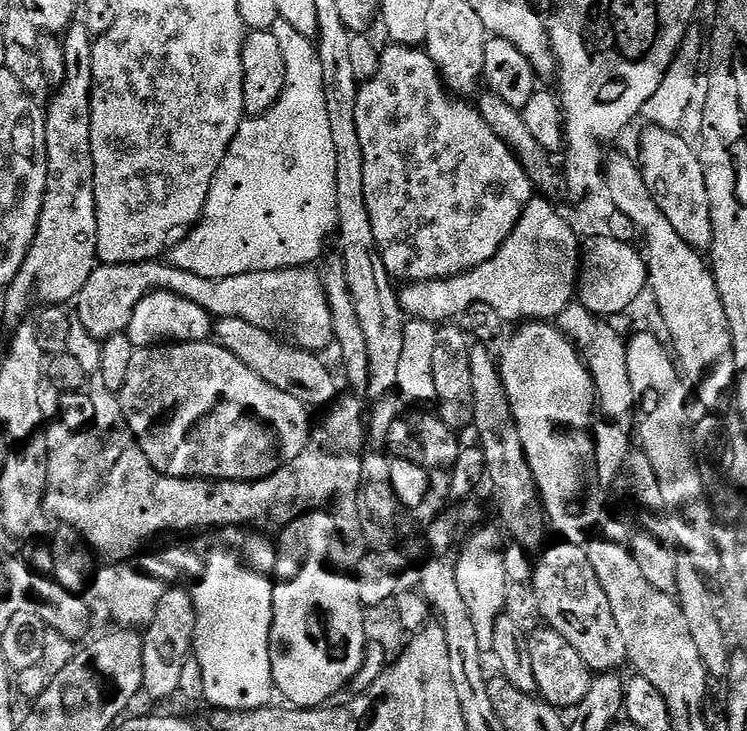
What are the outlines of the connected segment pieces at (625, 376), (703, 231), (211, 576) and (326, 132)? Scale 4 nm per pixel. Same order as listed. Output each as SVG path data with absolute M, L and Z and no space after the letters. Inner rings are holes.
M579 302L569 304L560 317L557 317L556 322L560 331L576 345L588 367L595 382L601 415L622 429L629 429L635 421L635 400L630 383L630 372L627 369L627 341Z
M650 126L640 138L638 165L646 188L680 238L694 249L709 249L713 238L709 195L706 191L704 168L695 147L672 131Z
M210 558L204 568L204 580L198 590L190 590L196 615L196 637L192 639L192 652L202 668L204 700L212 703L213 709L254 710L266 708L273 703L274 685L272 683L272 667L270 666L270 630L272 629L272 586L262 578L254 582L252 578L240 570L234 562L220 562L220 558Z
M278 19L271 28L274 38L278 38L278 46L282 46L282 58L286 66L286 82L278 102L269 112L263 112L261 116L246 118L238 126L238 134L234 134L234 142L226 150L226 158L222 158L222 166L218 166L218 174L214 174L210 194L206 198L204 212L200 220L185 235L183 240L173 244L170 249L170 263L173 268L186 270L190 274L198 274L198 278L210 278L221 280L230 278L234 274L246 274L247 272L277 272L283 268L303 268L312 266L316 259L324 252L328 239L333 239L338 228L336 214L336 151L334 150L334 134L330 134L330 114L328 103L324 93L324 79L322 78L322 66L317 45L309 37L298 34L290 22Z

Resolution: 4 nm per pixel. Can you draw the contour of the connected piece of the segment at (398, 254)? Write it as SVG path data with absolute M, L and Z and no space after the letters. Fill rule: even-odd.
M392 44L380 56L380 69L359 85L354 106L354 122L358 130L358 142L362 142L362 182L364 183L364 201L370 214L370 226L374 230L376 255L383 271L399 282L426 282L427 280L445 280L448 276L456 276L460 272L468 272L471 268L482 266L482 262L490 262L494 254L510 238L518 218L522 218L525 206L534 199L534 181L528 175L519 158L508 148L506 142L494 134L490 126L483 121L472 104L463 104L445 87L441 80L439 67L429 58L425 49L420 46Z

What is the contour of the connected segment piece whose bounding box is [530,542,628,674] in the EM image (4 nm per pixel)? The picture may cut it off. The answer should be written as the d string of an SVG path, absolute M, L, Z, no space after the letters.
M556 543L560 544L553 548L545 547L539 553L540 561L532 572L530 592L535 599L539 619L562 634L562 638L578 650L582 662L586 662L593 674L615 673L626 664L628 651L618 631L618 622L614 622L614 614L610 614L610 602L606 602L606 594L594 574L594 566L590 566L588 553L581 545Z

